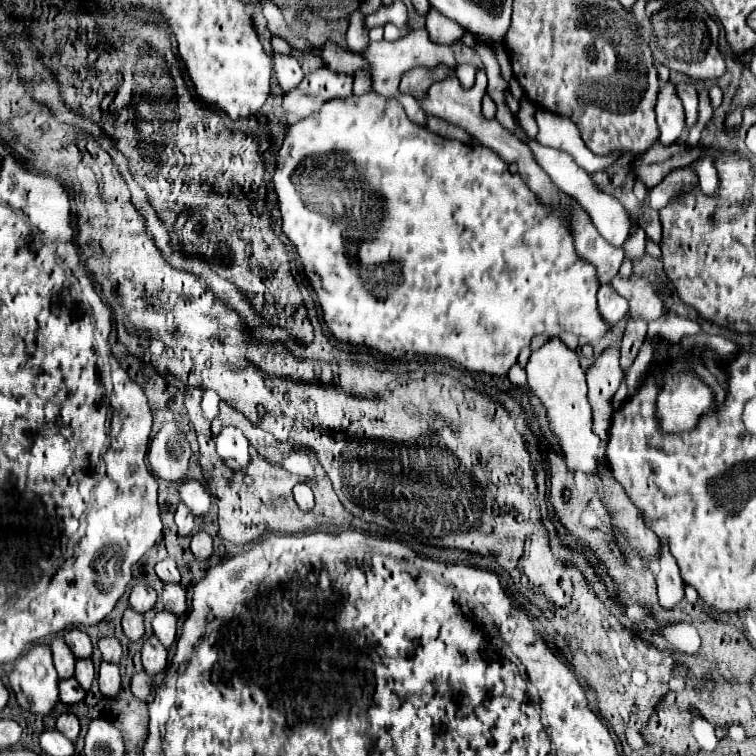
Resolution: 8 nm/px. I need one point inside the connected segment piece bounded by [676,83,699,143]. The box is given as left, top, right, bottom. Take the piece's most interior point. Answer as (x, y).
(688, 94)

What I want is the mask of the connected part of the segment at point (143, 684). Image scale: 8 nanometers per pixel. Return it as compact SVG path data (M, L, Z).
M137 673L133 675L131 679L131 693L137 697L137 699L147 699L151 695L151 683L153 679L145 673Z

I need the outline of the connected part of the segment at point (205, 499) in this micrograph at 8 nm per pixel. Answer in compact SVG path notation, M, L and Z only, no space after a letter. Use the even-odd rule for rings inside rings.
M185 481L179 487L179 495L181 495L181 501L191 507L191 511L193 511L195 517L205 515L209 511L211 495L207 493L207 489L199 481Z

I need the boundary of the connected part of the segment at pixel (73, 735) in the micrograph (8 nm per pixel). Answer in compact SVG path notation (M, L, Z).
M63 713L63 715L59 715L59 719L57 719L57 731L61 731L67 739L77 741L79 731L81 731L79 719L77 719L73 713Z

